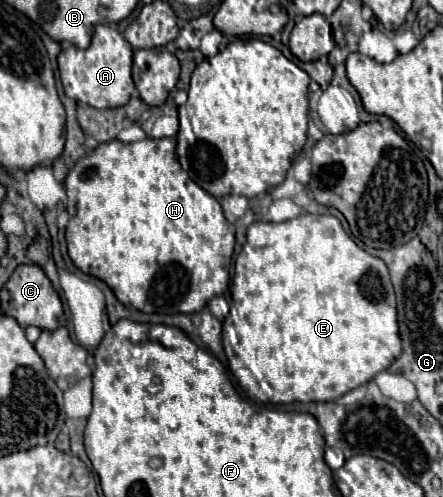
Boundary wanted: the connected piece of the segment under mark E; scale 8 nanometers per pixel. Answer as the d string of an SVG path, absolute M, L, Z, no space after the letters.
M301 214L293 220L273 224L273 222L253 222L247 228L247 242L241 254L235 260L235 276L231 284L230 311L222 324L222 343L229 370L231 370L243 392L257 402L279 404L279 402L329 402L343 396L345 392L367 384L375 374L387 370L391 362L401 354L401 338L397 330L396 296L389 280L389 270L383 260L367 254L361 250L343 230L341 222L331 216L315 216L315 214Z

